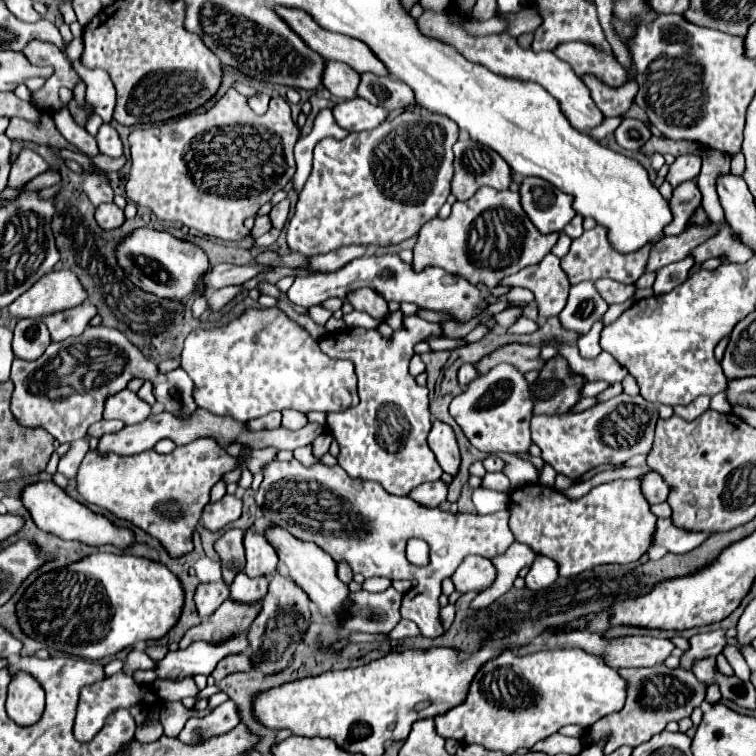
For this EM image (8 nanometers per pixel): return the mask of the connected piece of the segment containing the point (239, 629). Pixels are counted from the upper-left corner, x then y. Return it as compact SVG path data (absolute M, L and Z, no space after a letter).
M226 599L208 619L202 619L200 625L186 631L186 635L180 641L180 649L190 647L196 641L208 641L208 643L224 643L226 639L232 639L234 635L244 633L252 619L260 613L262 601L258 603L238 603L234 599Z

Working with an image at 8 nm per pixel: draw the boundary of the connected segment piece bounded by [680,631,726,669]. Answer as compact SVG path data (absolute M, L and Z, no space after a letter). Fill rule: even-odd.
M710 631L710 633L698 633L694 637L688 639L690 647L684 651L684 655L680 657L680 667L684 669L692 669L692 665L696 663L696 659L704 659L704 657L716 657L718 653L722 653L726 641L724 641L724 631Z

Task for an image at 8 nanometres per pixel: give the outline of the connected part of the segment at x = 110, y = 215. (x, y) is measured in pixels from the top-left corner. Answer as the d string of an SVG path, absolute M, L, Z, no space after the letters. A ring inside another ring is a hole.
M102 203L98 209L96 209L96 221L102 229L106 231L112 231L112 229L118 229L122 223L124 223L124 211L118 209L114 203Z

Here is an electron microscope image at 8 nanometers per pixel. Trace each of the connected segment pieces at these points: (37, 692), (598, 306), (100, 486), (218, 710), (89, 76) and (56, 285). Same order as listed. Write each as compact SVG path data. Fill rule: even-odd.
M26 671L14 673L8 685L6 713L18 725L32 725L44 711L44 689Z
M584 281L570 289L568 303L564 311L558 315L558 319L564 329L582 335L590 331L592 323L600 321L602 315L604 315L604 299L594 291L592 283Z
M208 437L176 447L168 455L150 449L130 457L100 457L98 453L88 451L78 469L78 491L82 491L82 497L88 503L132 521L136 527L154 535L172 557L178 557L192 551L192 531L210 499L210 487L218 483L224 473L236 467L246 467L252 449L244 447L244 451L244 455L232 457L216 439Z
M224 701L204 717L190 717L184 729L180 731L178 739L188 745L198 745L216 735L224 735L226 731L234 729L238 723L240 723L240 717L238 717L236 705L232 701Z
M74 61L72 65L74 65L74 71L80 75L80 79L88 85L88 91L86 91L88 105L92 107L94 113L98 113L104 119L104 123L110 123L112 109L116 103L116 91L114 91L114 85L112 85L108 73L104 73L100 69L80 67L78 61Z
M48 271L24 295L20 295L8 311L16 319L40 319L54 311L76 307L84 299L86 291L80 287L80 281L72 271Z

